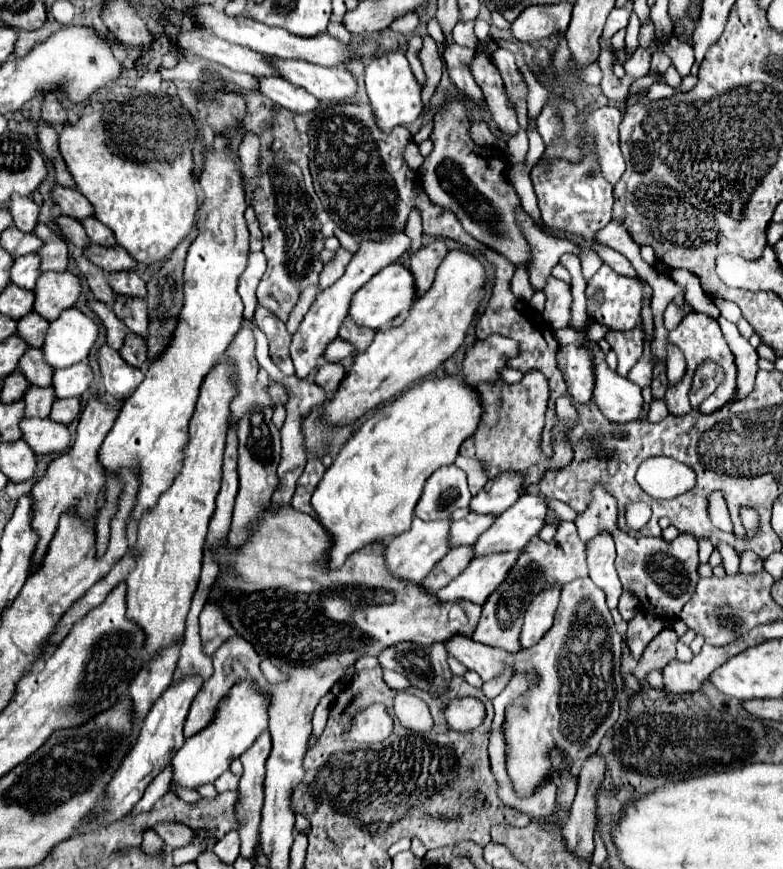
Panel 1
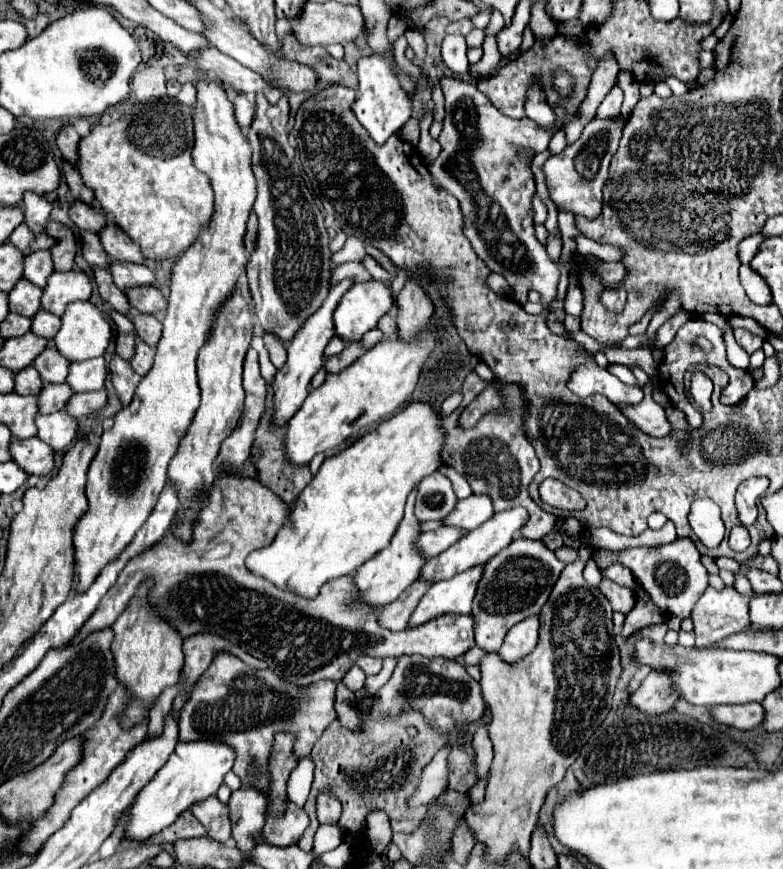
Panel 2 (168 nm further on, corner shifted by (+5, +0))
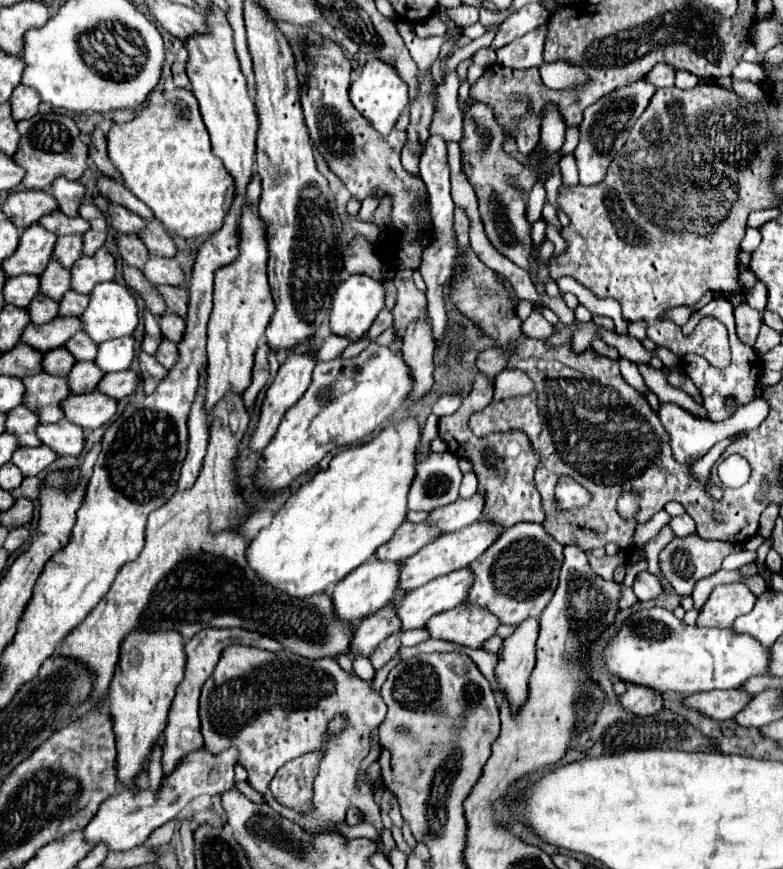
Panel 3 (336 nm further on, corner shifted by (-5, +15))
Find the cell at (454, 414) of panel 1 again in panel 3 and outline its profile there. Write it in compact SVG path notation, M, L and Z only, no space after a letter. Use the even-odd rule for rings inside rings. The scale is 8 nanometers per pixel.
M414 418L382 430L374 440L364 446L348 448L330 460L328 470L320 470L310 482L300 486L288 502L280 508L268 528L262 528L258 536L248 544L246 560L258 578L270 584L274 590L284 592L292 598L308 598L322 594L330 584L340 582L360 564L364 564L378 546L386 544L396 528L406 520L406 496L416 474L416 448L420 444L420 430Z

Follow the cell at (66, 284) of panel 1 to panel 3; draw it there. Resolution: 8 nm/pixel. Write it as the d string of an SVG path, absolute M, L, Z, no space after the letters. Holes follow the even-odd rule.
M100 248L96 256L82 256L72 266L70 272L72 272L72 290L80 294L90 294L96 284L114 280L116 260L106 248Z

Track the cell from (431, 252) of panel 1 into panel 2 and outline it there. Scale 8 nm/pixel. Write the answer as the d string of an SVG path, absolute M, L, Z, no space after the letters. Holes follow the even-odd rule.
M408 279L404 289L396 295L396 323L402 339L412 339L420 329L428 325L428 317L434 313L430 295L420 287L416 279Z

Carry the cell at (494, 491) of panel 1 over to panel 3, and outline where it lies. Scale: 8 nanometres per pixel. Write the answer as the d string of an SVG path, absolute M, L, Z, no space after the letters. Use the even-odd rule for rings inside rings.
M474 494L472 498L464 500L458 498L456 504L448 504L444 508L436 508L428 514L426 524L438 528L440 532L456 532L476 520L480 520L484 508L484 500L480 494Z

